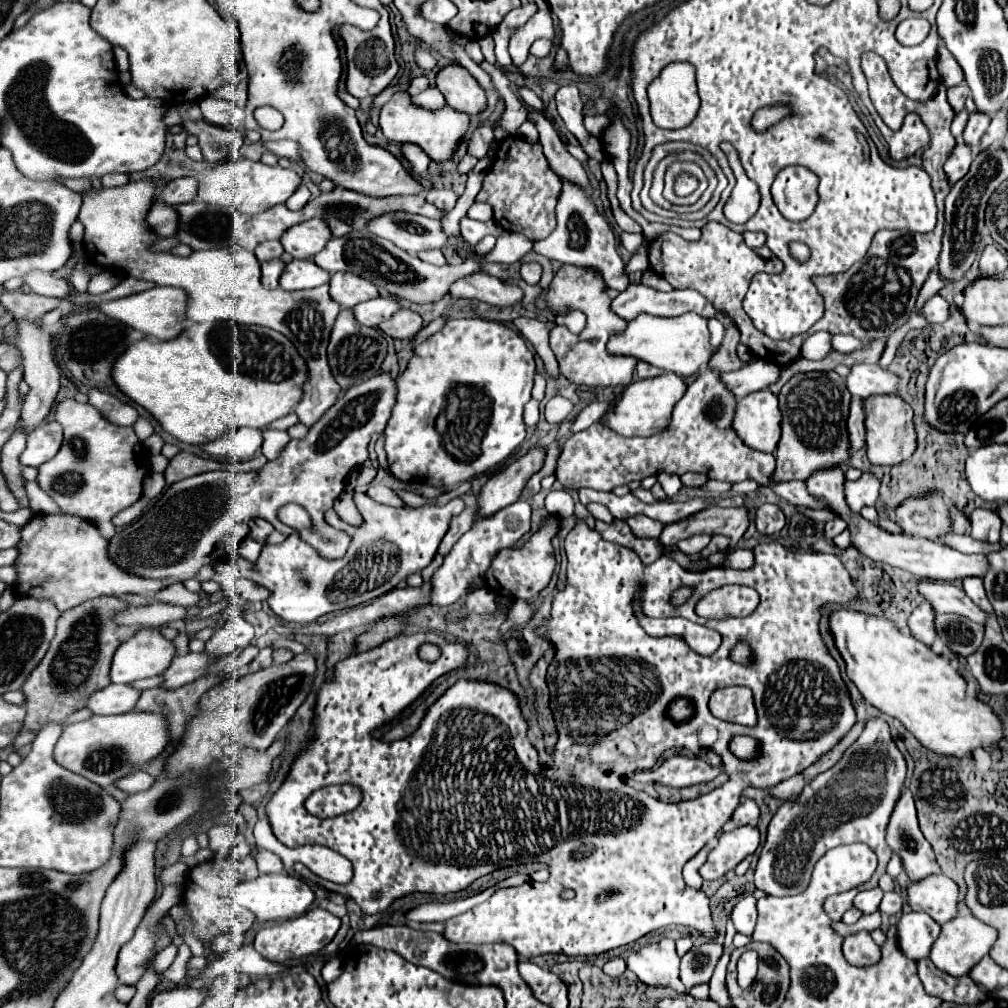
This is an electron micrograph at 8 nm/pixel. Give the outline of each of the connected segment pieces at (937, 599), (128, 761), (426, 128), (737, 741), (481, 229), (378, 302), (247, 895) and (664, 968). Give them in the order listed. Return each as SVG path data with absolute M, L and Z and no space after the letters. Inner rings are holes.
M920 581L918 589L926 597L926 601L932 603L936 613L956 613L956 615L968 617L970 621L976 621L980 625L986 625L986 621L990 617L990 613L986 613L980 607L976 607L966 597L966 593L960 587L952 585L952 583Z
M130 711L122 715L92 715L86 721L64 727L64 733L54 749L56 761L90 779L100 787L112 787L118 779L140 771L140 765L158 757L170 741L168 721L162 713Z
M398 91L390 97L390 101L380 111L380 129L386 139L398 143L414 143L426 151L426 155L434 161L450 161L458 151L460 143L466 139L470 129L470 117L454 111L452 107L444 105L442 109L426 109L412 103L408 91Z
M734 737L732 739L732 753L736 753L740 759L754 759L760 755L758 741L752 737Z
M464 217L460 221L460 231L462 231L462 237L470 243L470 245L478 245L486 235L490 233L502 233L502 229L494 223L494 221L486 221L486 223L480 223L480 221L472 221L468 217Z
M376 297L372 301L364 301L360 305L356 305L354 317L368 327L378 327L380 321L386 321L388 317L392 317L396 311L400 311L400 301L392 299L392 297Z
M286 873L260 875L254 881L240 883L234 889L234 899L238 905L250 909L258 921L288 921L306 913L314 905L312 889L302 879L286 875Z
M662 939L658 943L646 945L632 953L628 959L628 969L646 985L672 987L678 993L686 993L684 983L678 977L680 957L676 953L672 939Z

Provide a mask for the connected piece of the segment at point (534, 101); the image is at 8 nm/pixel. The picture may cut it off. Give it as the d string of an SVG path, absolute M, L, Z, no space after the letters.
M522 87L520 89L520 97L524 99L524 103L528 105L528 107L532 107L532 109L542 109L544 105L542 105L542 101L540 101L540 97L532 91L532 89L526 89L526 87Z

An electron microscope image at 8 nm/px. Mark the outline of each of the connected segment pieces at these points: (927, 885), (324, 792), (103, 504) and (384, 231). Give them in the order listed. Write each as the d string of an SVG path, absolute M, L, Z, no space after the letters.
M938 873L908 885L908 903L914 911L928 913L936 923L946 923L958 913L958 885Z
M332 785L314 791L306 799L306 809L308 813L328 819L328 817L338 817L344 815L352 809L356 809L360 803L360 791L352 785Z
M64 399L56 405L56 421L64 429L64 443L58 455L38 467L38 485L44 493L48 493L64 513L78 515L86 521L110 521L118 511L130 507L134 501L142 497L142 481L148 475L144 467L144 447L142 441L136 437L134 429L112 425L100 417L100 411L90 403L78 403L76 399Z
M404 211L384 213L368 221L370 233L392 241L396 247L418 253L426 249L442 249L448 237L440 229L440 221Z

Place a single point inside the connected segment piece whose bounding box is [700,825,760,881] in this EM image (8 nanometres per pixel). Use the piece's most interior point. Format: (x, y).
(733, 846)

